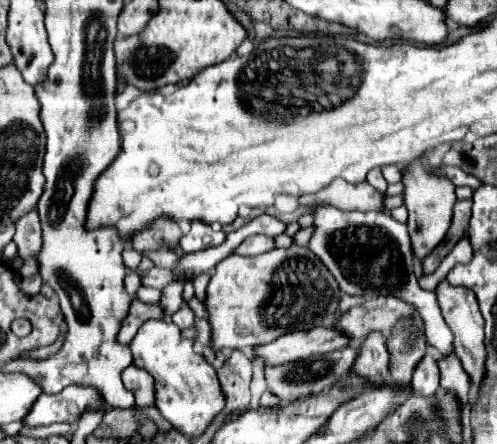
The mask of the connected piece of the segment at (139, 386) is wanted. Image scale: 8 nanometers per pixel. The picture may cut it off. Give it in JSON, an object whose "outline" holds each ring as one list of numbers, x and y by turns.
{"outline":[[128,366,122,374,122,382,126,390,130,390,136,398,136,406,152,406,154,404,154,378,136,366]]}

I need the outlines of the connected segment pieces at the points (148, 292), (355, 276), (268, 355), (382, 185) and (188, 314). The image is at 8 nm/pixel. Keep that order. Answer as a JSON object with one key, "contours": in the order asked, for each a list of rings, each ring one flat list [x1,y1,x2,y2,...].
{"contours":[[[142,286,136,296,138,296,142,302,146,302,146,304,158,304,158,302,162,300,162,292,160,292,160,290,156,290,156,288,146,288,146,286]],[[320,206,312,214,316,232,310,240,310,250,332,272,344,294,362,296,372,292,374,298,394,296,412,304,424,320,426,334,430,336,428,344,442,356,452,352,452,332,442,318,436,294,422,290,418,284,410,236,404,224,384,212,344,212,334,206]],[[316,326,304,332,292,332,276,338,270,344,254,346,252,352,262,360,262,366,282,366,290,362,298,362,316,354,324,354,328,350,338,350,340,346,348,346,350,340,338,334,334,328]],[[372,170,372,172,368,174,366,182,368,182,370,186,374,186,376,190,380,190,380,194,386,194,386,188,388,188,388,182,384,180,384,176,382,176,382,172,380,172,380,170]],[[184,304,178,312,172,314,172,322,174,322,178,328,190,328,190,326,194,326,194,312]]]}

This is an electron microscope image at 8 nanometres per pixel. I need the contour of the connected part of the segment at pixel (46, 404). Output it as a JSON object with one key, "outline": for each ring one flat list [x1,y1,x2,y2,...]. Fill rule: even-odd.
{"outline":[[68,386,60,394,42,394,22,422,30,426,48,426,54,422,76,424,86,410,106,412,102,394,88,386]]}

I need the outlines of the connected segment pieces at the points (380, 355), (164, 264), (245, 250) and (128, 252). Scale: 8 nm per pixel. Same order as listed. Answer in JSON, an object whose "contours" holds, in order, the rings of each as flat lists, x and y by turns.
{"contours":[[[372,332,360,342,360,354,350,370,354,376,364,376,366,384,382,388,388,378,388,350,386,336,382,332]],[[158,250,158,252,146,252,146,256,154,262,154,266,158,266,158,268,174,268,176,266,176,260,178,260,178,256,174,254,174,252,170,252,170,250]],[[260,234,260,236,250,236,250,238,246,238,246,240,236,248,236,254,240,254,240,256,256,256,256,254,270,252,270,250,274,250,274,248,276,248,274,240]],[[128,245,122,252,122,258,124,258,126,268,128,268,128,270,134,270,138,267,142,255]]]}

